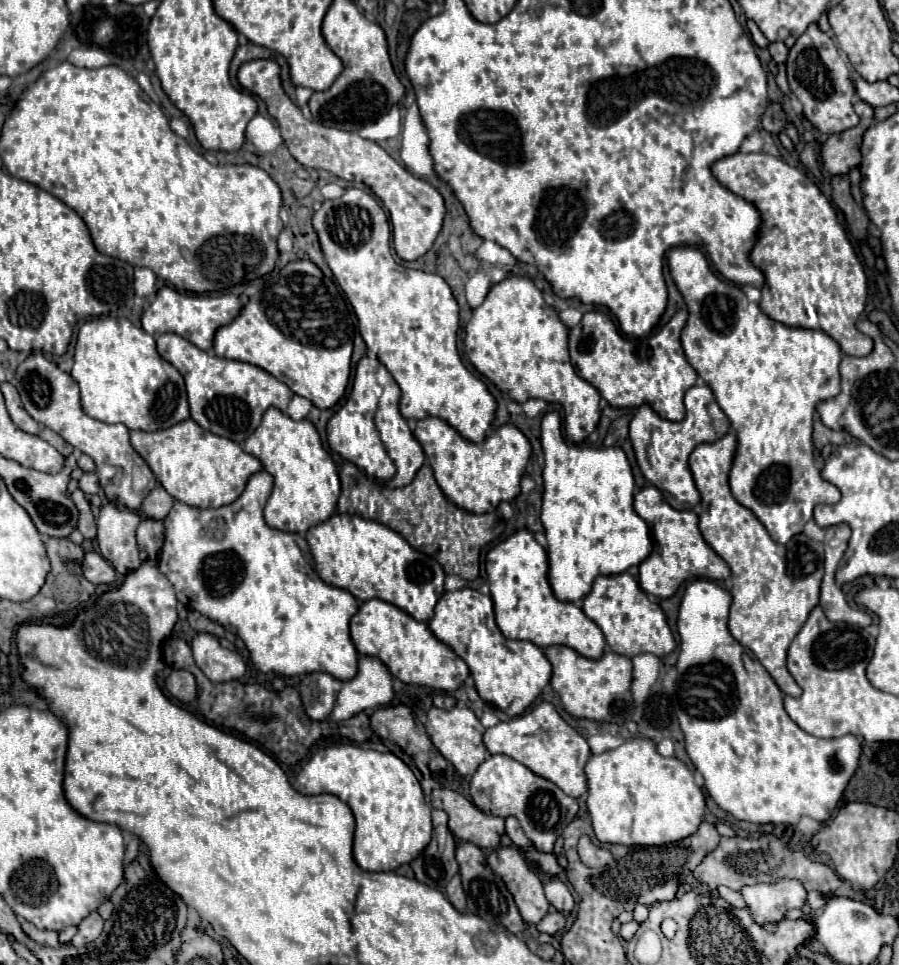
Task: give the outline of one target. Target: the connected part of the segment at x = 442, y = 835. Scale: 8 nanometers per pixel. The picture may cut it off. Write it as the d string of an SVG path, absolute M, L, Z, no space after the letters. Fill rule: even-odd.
M433 809L433 839L425 851L411 863L417 881L443 891L459 871L455 861L455 839L447 827L447 813Z

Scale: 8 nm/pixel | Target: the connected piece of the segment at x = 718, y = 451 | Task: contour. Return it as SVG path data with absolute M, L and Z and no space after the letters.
M729 431L717 443L703 443L695 447L689 457L689 467L701 493L699 529L705 541L715 549L719 557L727 561L733 571L733 605L729 613L731 635L757 655L757 659L777 681L783 693L799 697L801 687L791 679L785 661L791 641L801 631L811 609L819 603L819 589L825 573L823 543L817 543L799 533L795 537L795 549L793 539L787 545L779 545L769 537L763 523L747 507L735 501L729 489L729 471L733 465L735 449L737 435Z

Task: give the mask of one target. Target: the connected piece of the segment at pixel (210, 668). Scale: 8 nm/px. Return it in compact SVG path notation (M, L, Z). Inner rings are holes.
M199 633L193 643L193 659L195 665L213 681L225 683L243 677L245 663L239 653L229 651L217 643L217 639L209 633Z

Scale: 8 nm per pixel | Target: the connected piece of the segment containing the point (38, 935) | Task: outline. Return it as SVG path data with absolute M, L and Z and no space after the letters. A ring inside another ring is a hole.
M21 919L21 927L31 939L35 939L41 945L49 945L49 947L57 947L59 945L59 933L57 931L41 931L33 923L27 923L25 919Z

